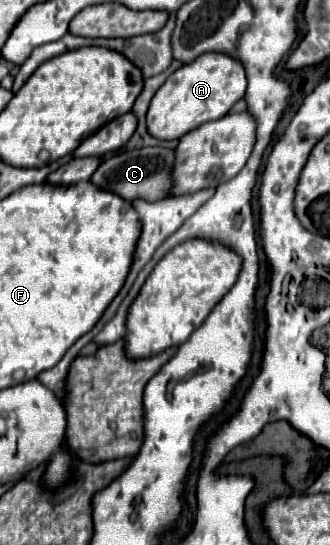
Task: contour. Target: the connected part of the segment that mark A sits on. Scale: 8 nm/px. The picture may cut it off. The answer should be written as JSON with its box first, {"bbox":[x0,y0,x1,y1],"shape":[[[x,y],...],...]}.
{"bbox":[147,52,247,140],"shape":[[[209,52],[181,66],[155,92],[147,110],[147,132],[157,140],[177,140],[199,124],[223,118],[229,108],[243,98],[247,78],[243,66],[231,56]]]}

